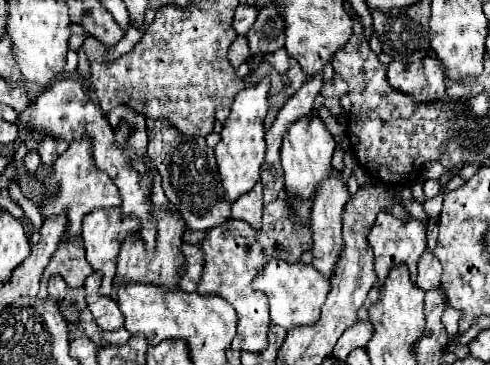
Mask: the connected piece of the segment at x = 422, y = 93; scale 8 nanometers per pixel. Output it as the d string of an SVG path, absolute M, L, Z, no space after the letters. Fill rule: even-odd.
M422 58L418 62L398 62L388 66L388 82L400 92L408 92L414 100L446 98L444 70L438 58Z

